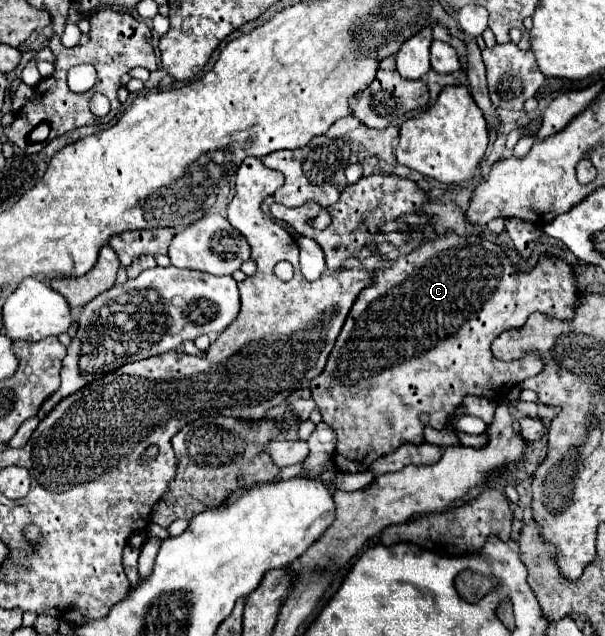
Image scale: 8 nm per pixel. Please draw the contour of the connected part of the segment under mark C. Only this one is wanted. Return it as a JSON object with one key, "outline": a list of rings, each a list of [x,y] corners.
{"outline":[[[447,234],[447,236],[439,236],[431,242],[423,242],[417,250],[413,250],[407,256],[399,256],[393,262],[393,268],[387,270],[375,270],[375,284],[365,288],[365,292],[361,292],[347,316],[347,322],[337,338],[337,346],[333,348],[333,352],[329,354],[329,360],[323,368],[323,372],[311,382],[311,396],[317,402],[317,408],[323,416],[323,422],[329,424],[335,432],[337,432],[337,450],[335,450],[335,466],[339,472],[365,472],[369,470],[371,462],[375,462],[379,456],[387,456],[389,452],[395,452],[401,444],[423,444],[425,436],[423,436],[423,424],[419,420],[421,412],[433,412],[433,428],[435,430],[443,430],[445,424],[449,422],[449,418],[455,414],[455,410],[461,406],[465,396],[485,396],[493,402],[503,402],[507,398],[507,394],[511,392],[513,386],[521,384],[523,380],[539,374],[543,370],[543,362],[539,356],[535,354],[527,354],[521,360],[513,360],[513,362],[503,362],[497,360],[491,354],[491,344],[493,340],[503,332],[503,330],[517,330],[523,328],[525,320],[529,318],[531,312],[543,312],[551,318],[559,318],[559,320],[571,320],[575,316],[575,302],[577,302],[577,284],[575,284],[575,276],[571,272],[571,268],[559,260],[559,258],[549,258],[549,256],[541,256],[539,264],[527,272],[521,274],[517,272],[509,258],[503,254],[503,250],[499,246],[495,246],[493,242],[485,240],[483,236],[457,236],[457,234]]]}

